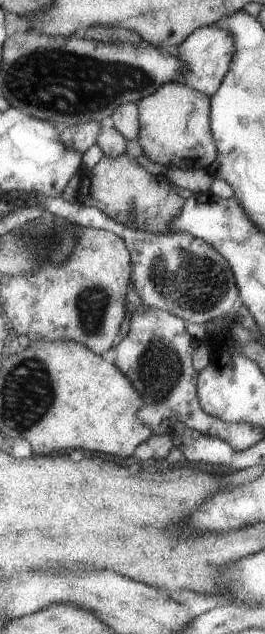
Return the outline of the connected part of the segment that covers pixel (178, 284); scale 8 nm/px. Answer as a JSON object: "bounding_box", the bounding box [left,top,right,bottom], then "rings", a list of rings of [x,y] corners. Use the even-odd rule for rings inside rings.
{"bounding_box":[43,196,239,323],"rings":[[[61,196],[46,197],[43,207],[60,220],[119,236],[132,255],[132,278],[136,294],[145,306],[162,309],[179,316],[187,323],[207,323],[213,318],[223,318],[238,304],[239,293],[232,268],[228,261],[207,241],[187,232],[146,232],[116,223],[98,208],[74,201],[69,203]]]}

